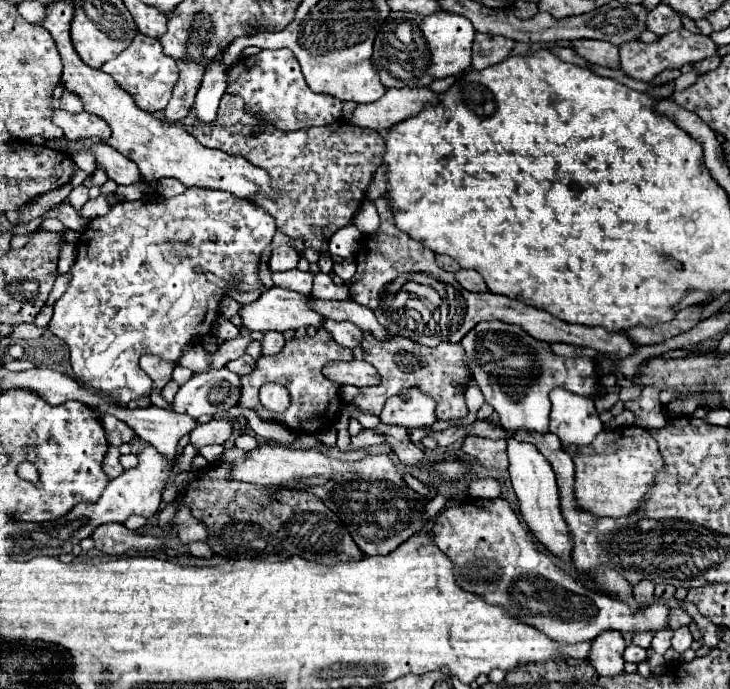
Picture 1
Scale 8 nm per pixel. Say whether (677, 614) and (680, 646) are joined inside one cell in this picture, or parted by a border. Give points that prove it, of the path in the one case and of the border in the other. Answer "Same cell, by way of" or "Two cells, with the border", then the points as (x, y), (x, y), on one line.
Two cells, with the border (673, 630), (679, 629), (683, 626), (688, 626)

